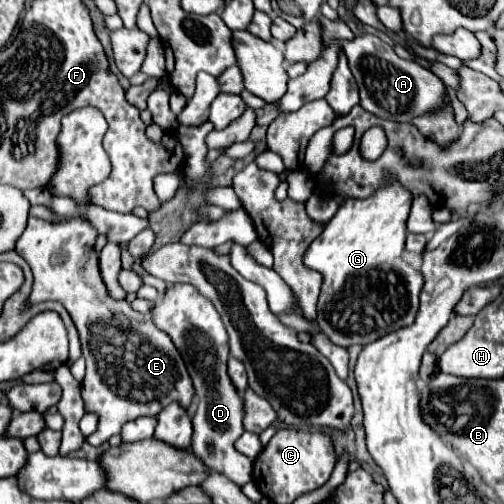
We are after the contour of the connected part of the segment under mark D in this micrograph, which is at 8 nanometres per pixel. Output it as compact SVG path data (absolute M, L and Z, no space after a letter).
M174 284L166 290L164 300L160 300L152 310L152 320L162 328L182 354L190 378L196 390L196 418L194 418L194 438L192 452L204 460L204 464L214 466L216 472L224 474L238 486L252 480L252 460L240 454L234 444L242 436L242 394L234 388L228 376L228 332L212 306L198 290L190 284Z

